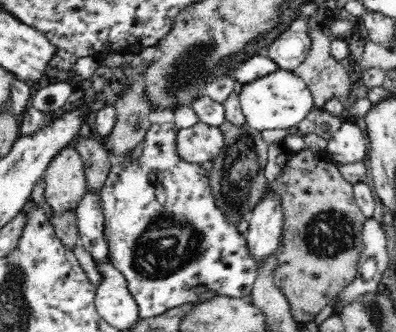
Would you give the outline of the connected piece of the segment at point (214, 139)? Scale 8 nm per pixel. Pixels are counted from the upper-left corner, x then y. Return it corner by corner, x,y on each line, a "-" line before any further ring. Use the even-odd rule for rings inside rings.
199,121
191,128
179,129
177,151
181,159
197,163
213,161
224,146
224,136
217,126
209,126

